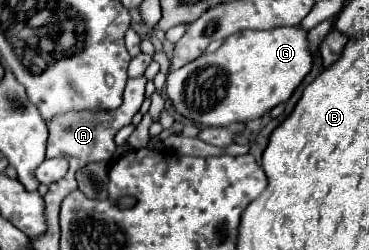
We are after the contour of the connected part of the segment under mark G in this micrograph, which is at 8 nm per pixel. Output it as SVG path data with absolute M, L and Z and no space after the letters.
M299 25L275 27L269 31L241 31L237 35L227 37L225 43L215 53L211 55L205 53L193 63L187 63L185 67L171 71L167 75L165 95L173 103L173 109L185 119L193 121L195 125L225 127L235 121L247 123L247 121L263 117L275 105L285 103L293 95L297 85L303 81L303 77L311 71L311 63L313 63L313 57L309 53L307 31L303 31Z

